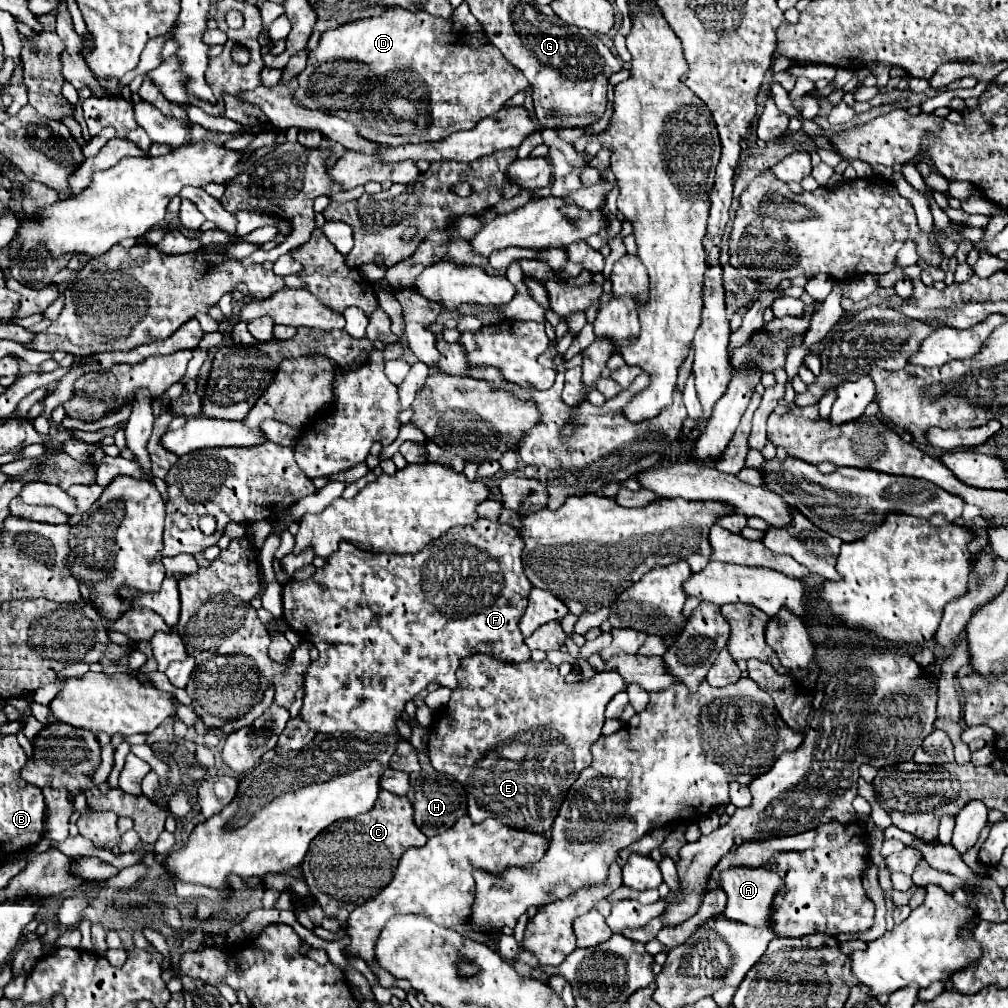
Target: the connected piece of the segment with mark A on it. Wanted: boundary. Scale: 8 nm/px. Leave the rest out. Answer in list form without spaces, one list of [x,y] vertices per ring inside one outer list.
[[[768,868],[758,870],[726,870],[722,872],[722,890],[728,894],[728,904],[724,910],[724,916],[748,926],[756,928],[770,928],[774,930],[774,896],[782,888],[782,878],[774,874]]]

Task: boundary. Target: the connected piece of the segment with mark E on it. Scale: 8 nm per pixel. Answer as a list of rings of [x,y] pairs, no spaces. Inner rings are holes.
[[[490,656],[464,658],[456,678],[458,688],[452,692],[446,710],[436,718],[428,736],[428,756],[434,770],[466,780],[462,780],[462,784],[468,794],[468,816],[476,824],[486,818],[496,818],[506,826],[544,834],[552,826],[578,774],[590,766],[590,746],[602,736],[604,708],[614,694],[626,690],[624,680],[616,670],[610,670],[596,674],[590,682],[568,684],[560,676],[558,666],[548,660],[526,660],[514,664]],[[480,766],[488,768],[490,776],[476,778],[474,774]]]

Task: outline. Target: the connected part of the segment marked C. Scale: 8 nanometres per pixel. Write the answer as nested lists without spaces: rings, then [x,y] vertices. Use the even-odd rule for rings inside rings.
[[[382,790],[374,810],[358,814],[350,820],[338,820],[312,840],[302,860],[304,880],[324,914],[338,916],[340,924],[346,926],[346,918],[356,906],[374,898],[384,886],[388,886],[402,852],[412,846],[422,846],[424,842],[426,836],[414,824],[410,800],[406,796],[396,796]],[[356,852],[364,854],[362,864],[350,864],[350,856]]]

